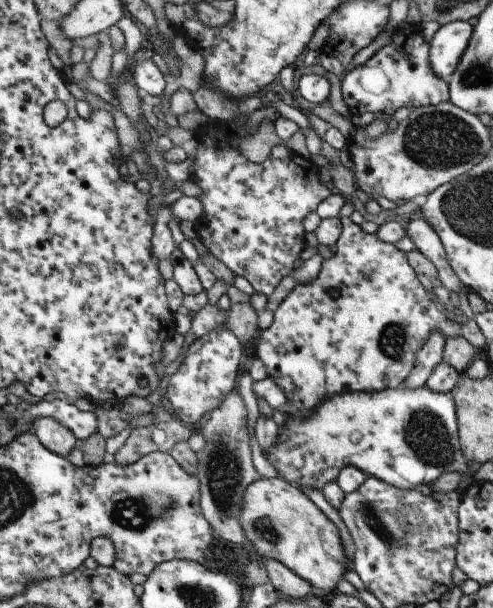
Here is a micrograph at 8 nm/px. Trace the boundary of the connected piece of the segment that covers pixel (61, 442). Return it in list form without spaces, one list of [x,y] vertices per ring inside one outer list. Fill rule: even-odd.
[[[44,417],[35,420],[33,433],[38,435],[54,454],[70,456],[70,452],[76,448],[77,436],[67,426],[53,418]]]

